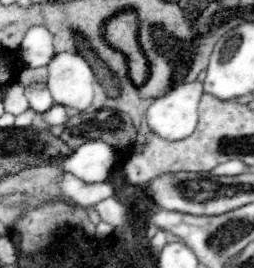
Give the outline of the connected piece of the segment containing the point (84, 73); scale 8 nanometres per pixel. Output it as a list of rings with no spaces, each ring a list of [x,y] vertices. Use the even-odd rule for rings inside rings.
[[[62,52],[48,64],[48,88],[56,104],[82,112],[92,102],[94,84],[94,72],[80,54]]]

